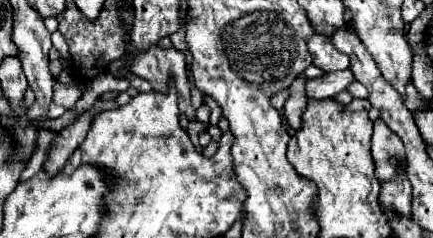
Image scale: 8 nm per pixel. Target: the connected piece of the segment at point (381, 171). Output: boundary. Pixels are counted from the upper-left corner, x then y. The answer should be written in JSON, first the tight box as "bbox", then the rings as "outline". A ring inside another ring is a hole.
{"bbox":[371,118,405,182],"outline":[[[379,118],[373,124],[373,140],[371,140],[371,154],[375,160],[375,174],[381,182],[391,180],[397,172],[399,164],[405,164],[405,148],[399,142],[399,136]]]}

